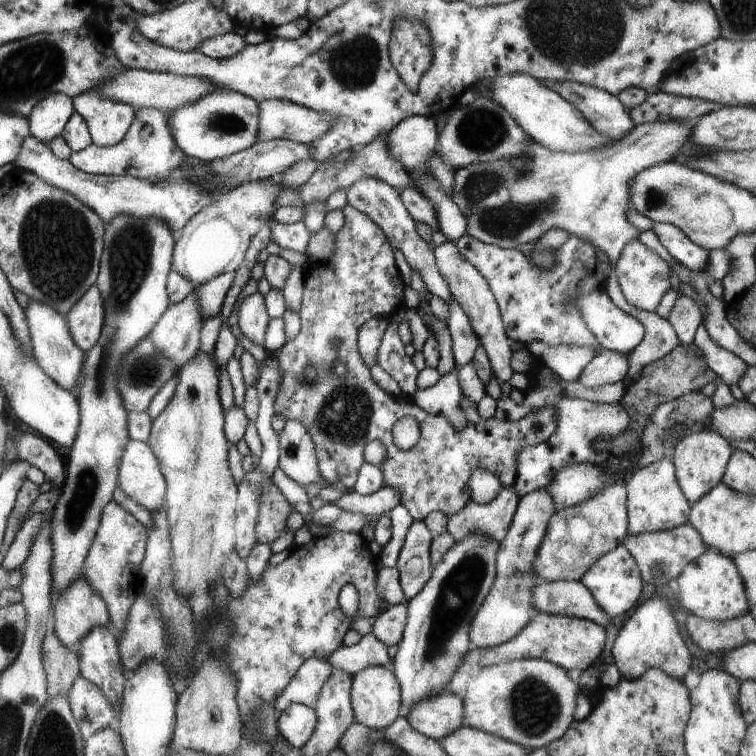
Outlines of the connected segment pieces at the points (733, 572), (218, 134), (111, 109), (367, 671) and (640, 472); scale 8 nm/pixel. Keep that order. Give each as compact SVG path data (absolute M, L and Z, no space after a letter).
M707 548L701 556L691 560L677 578L679 578L677 584L681 594L679 604L681 610L685 610L687 614L695 614L705 620L733 620L749 610L745 582L731 556L723 556Z
M213 90L211 94L201 96L195 102L181 104L179 108L165 112L169 120L169 132L175 144L199 162L219 160L231 154L237 154L257 142L257 102L241 92L233 90Z
M91 90L75 96L73 106L75 112L79 112L81 118L85 120L93 144L101 148L111 148L119 144L127 136L135 120L133 106L105 100Z
M369 666L363 668L361 672L357 672L353 676L353 684L351 684L351 706L355 712L355 722L363 724L371 730L385 730L393 720L399 718L399 714L403 714L401 710L401 684L395 678L391 668L383 668L383 666Z
M671 458L655 460L627 476L627 534L661 532L689 522L691 502L683 496Z

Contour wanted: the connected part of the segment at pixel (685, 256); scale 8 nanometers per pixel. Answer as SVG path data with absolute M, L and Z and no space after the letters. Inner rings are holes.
M655 224L653 232L661 240L661 244L667 248L667 252L685 268L691 272L705 274L709 266L709 252L695 242L691 242L677 226L673 224Z

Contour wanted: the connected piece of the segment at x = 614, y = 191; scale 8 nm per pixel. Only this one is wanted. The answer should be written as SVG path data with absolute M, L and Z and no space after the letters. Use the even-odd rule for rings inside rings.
M659 122L659 124L639 124L619 142L611 142L609 146L601 146L597 150L583 152L555 152L539 142L525 140L523 154L505 160L493 162L473 162L455 172L455 192L451 200L459 206L463 216L467 216L467 234L473 238L487 242L491 246L499 246L503 250L525 248L535 242L545 232L559 228L587 242L603 248L609 254L609 260L615 268L615 262L623 250L623 246L631 240L639 238L639 230L629 222L627 214L631 210L631 180L645 168L651 168L661 162L671 162L681 146L689 140L693 122Z

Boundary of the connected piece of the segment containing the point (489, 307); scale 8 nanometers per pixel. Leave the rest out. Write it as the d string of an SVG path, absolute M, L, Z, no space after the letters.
M447 242L447 244L441 244L437 248L433 248L433 254L435 254L435 266L437 266L437 272L445 278L445 284L451 292L451 298L455 298L461 306L461 310L467 314L469 318L469 324L473 328L473 332L477 334L479 338L479 344L485 348L487 356L489 356L489 362L491 362L491 370L495 370L495 376L499 382L505 382L511 378L513 368L511 368L511 356L515 352L515 342L507 336L505 332L505 326L503 326L503 320L501 320L501 310L499 310L499 304L493 296L493 292L489 290L489 284L487 280L481 276L481 272L477 268L473 268L473 264L469 260L465 260L461 256L461 252L457 250L457 246L453 242Z

